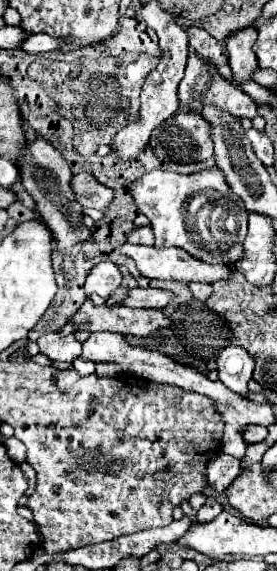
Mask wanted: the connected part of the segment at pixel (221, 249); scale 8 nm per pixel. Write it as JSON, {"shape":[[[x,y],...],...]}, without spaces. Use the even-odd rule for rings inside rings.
{"shape":[[[209,168],[191,176],[153,170],[133,184],[131,194],[139,210],[151,222],[156,247],[203,248],[201,258],[205,258],[207,248],[209,264],[233,266],[241,260],[249,212],[241,206],[237,194],[225,186],[225,174],[221,174],[221,170]]]}

